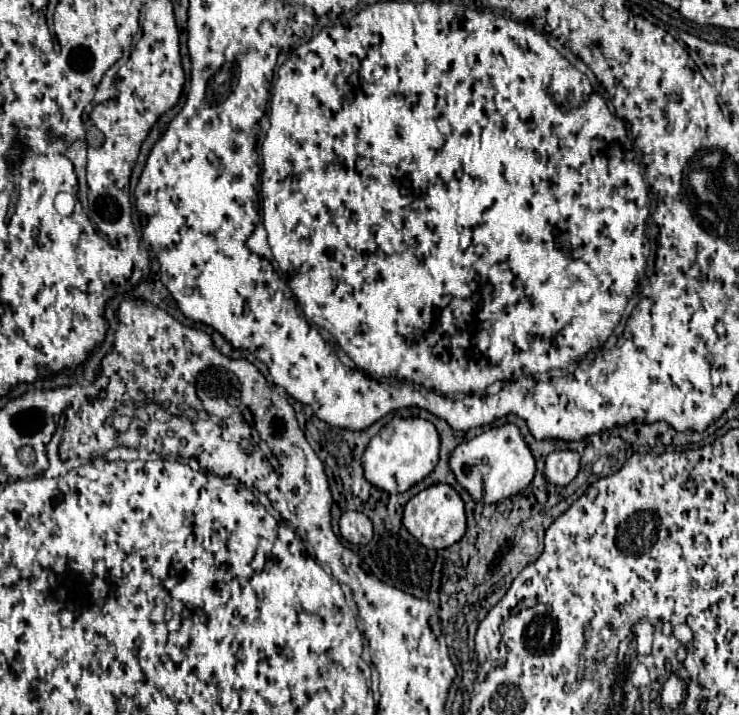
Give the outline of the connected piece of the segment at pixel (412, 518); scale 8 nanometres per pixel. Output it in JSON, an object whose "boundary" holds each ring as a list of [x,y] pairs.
{"boundary":[[[435,484],[413,496],[403,512],[403,526],[417,538],[417,542],[429,550],[443,550],[459,542],[465,534],[465,510],[459,494],[447,484]]]}

